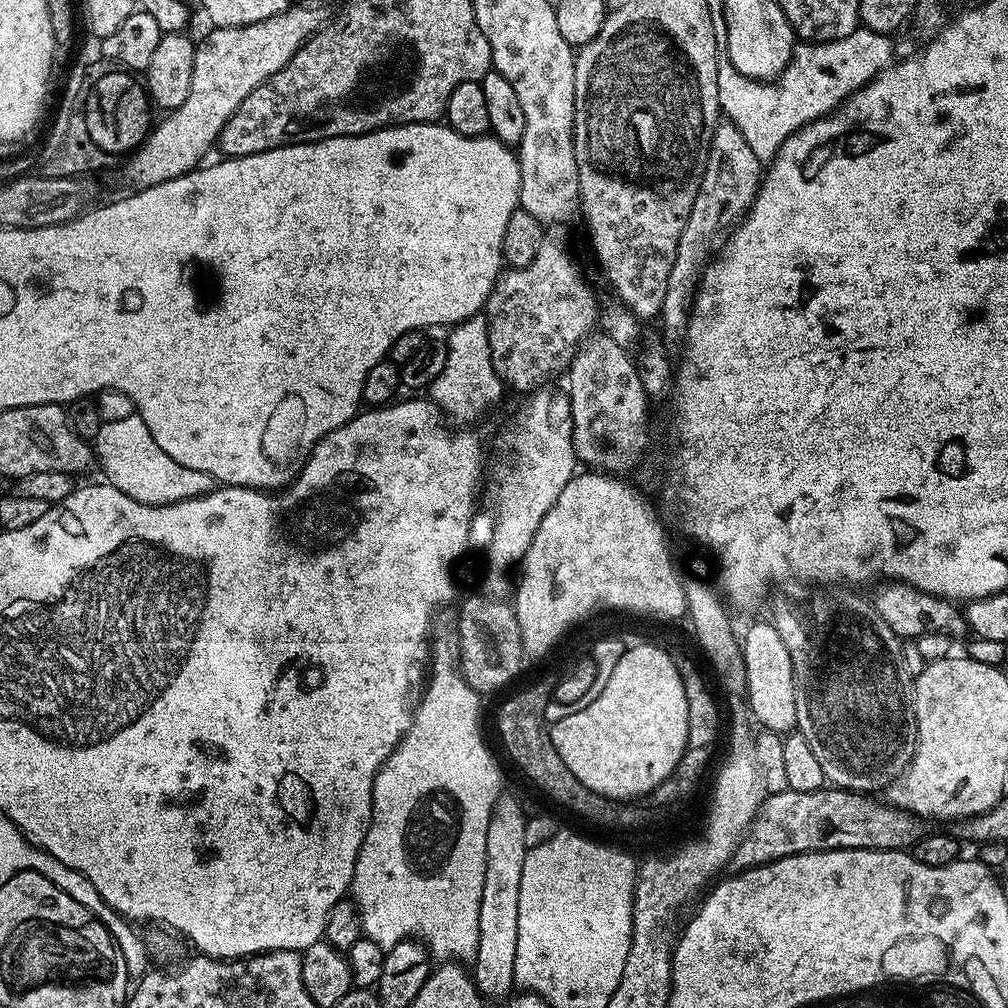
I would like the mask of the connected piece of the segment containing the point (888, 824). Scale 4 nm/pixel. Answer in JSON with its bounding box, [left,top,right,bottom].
[730,786,926,872]

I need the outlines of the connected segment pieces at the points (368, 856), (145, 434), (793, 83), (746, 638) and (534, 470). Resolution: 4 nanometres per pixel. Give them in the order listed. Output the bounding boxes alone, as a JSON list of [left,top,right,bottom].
[[350,620,502,962],[94,415,217,506],[718,26,896,162],[742,623,798,734],[472,386,578,597]]

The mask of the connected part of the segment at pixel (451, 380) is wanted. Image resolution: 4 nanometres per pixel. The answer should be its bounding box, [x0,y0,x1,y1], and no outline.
[430,314,506,426]

